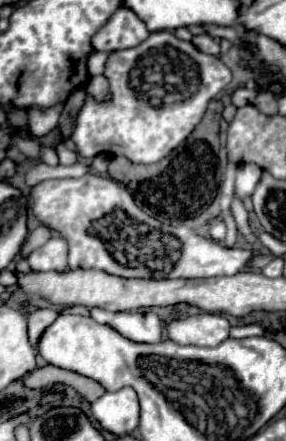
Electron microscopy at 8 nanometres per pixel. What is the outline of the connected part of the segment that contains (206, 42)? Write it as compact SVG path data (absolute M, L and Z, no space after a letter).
M198 34L198 36L194 36L194 38L192 38L192 44L194 44L198 50L206 52L206 54L220 54L218 42L216 42L212 36L208 36L208 34Z

